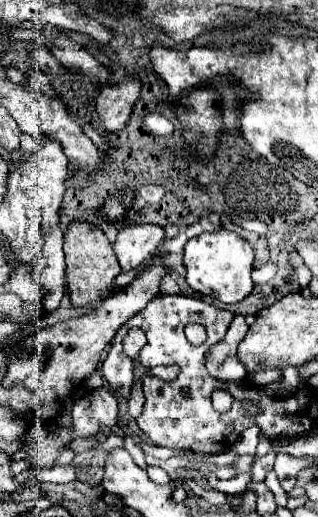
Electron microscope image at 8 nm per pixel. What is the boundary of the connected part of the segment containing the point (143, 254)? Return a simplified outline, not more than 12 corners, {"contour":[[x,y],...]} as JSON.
{"contour":[[125,226],[113,242],[121,272],[137,270],[157,250],[163,228]]}

